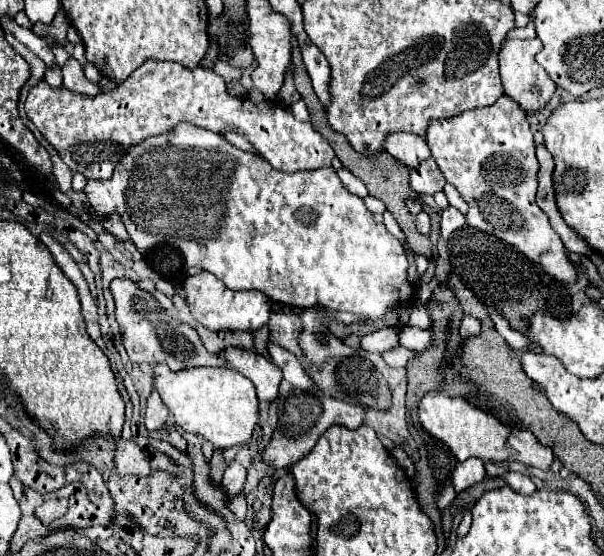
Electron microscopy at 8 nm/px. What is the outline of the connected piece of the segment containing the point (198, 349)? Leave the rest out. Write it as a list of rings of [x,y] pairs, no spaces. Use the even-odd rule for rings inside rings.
[[[113,279],[109,289],[115,299],[115,319],[119,323],[121,341],[133,363],[149,363],[149,365],[165,363],[171,371],[179,371],[187,367],[203,367],[203,365],[213,365],[213,367],[227,365],[221,355],[215,357],[207,353],[205,345],[201,343],[197,331],[191,329],[191,325],[179,323],[177,319],[167,315],[165,309],[161,309],[161,305],[157,303],[157,299],[151,293],[139,289],[133,281]]]

